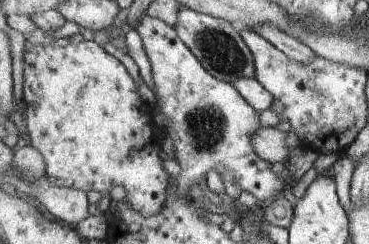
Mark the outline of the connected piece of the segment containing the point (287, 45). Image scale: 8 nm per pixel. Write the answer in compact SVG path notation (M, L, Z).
M264 23L262 27L254 27L253 31L260 33L262 37L266 37L277 49L280 49L288 59L296 61L296 63L312 63L316 59L316 53L304 44L301 44L296 37L284 33L282 29L278 29L272 23Z

